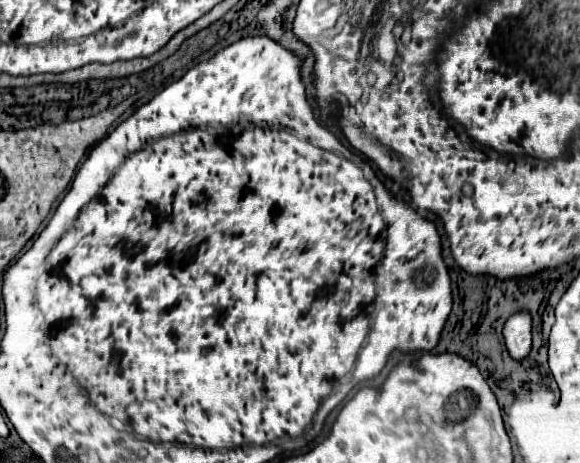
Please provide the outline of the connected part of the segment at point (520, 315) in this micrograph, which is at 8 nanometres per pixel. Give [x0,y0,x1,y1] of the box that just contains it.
[502,310,532,360]

